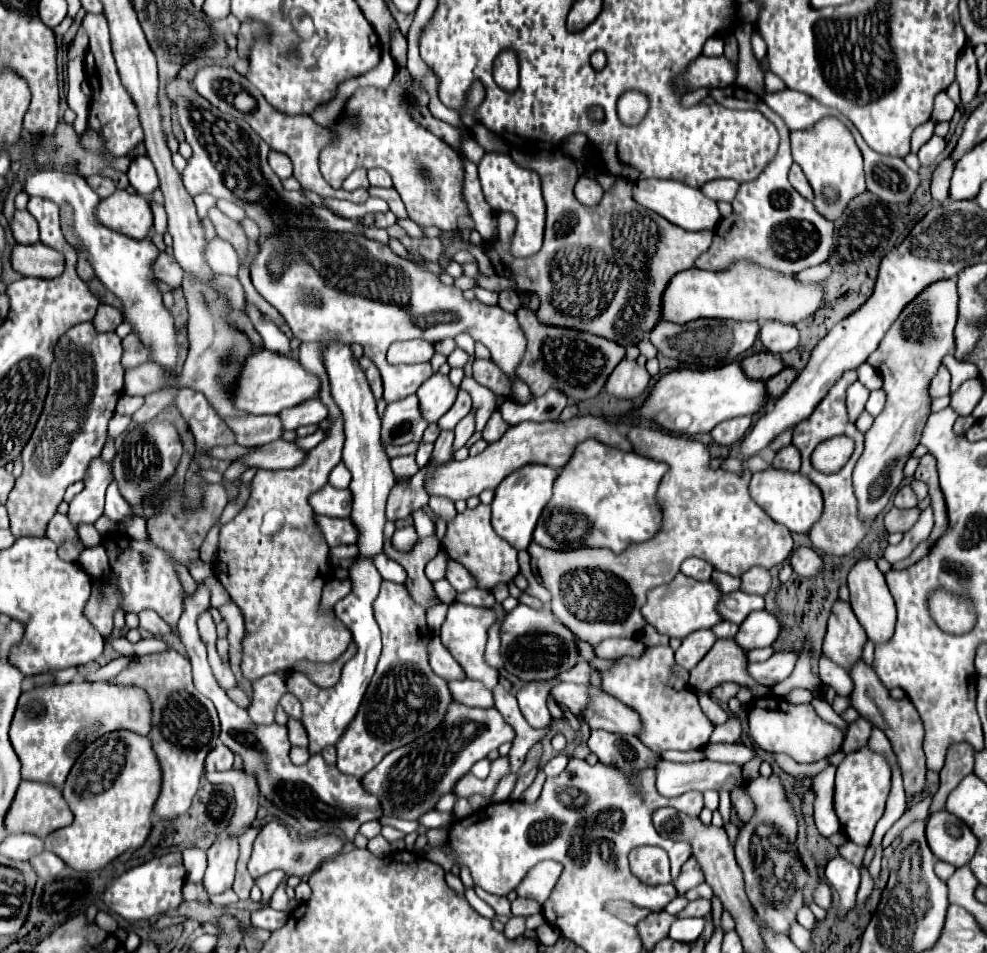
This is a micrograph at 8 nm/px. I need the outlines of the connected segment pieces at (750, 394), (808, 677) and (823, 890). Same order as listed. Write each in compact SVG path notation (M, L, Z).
M733 361L707 371L681 369L667 373L655 383L649 399L641 407L641 415L657 421L663 429L671 433L697 435L709 433L717 423L727 421L731 417L763 413L769 401L771 397L767 393L765 381L747 377L743 367L737 361Z
M805 643L805 649L803 649L803 653L801 653L801 657L799 657L799 661L797 661L797 665L795 665L795 671L793 671L783 683L777 683L777 685L771 687L771 691L773 691L775 695L785 697L787 693L791 693L791 691L797 689L797 687L815 693L819 687L823 687L821 679L813 673L809 653L811 653L811 645Z
M817 883L815 893L813 893L813 901L819 907L823 907L823 909L829 909L831 907L831 891L829 891L827 883Z

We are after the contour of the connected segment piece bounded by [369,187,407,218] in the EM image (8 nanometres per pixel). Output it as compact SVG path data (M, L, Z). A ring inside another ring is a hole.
M369 187L369 193L371 193L373 197L381 197L381 199L385 199L385 201L389 203L389 209L391 209L398 218L407 217L407 211L405 211L405 207L403 207L403 201L401 201L401 197L394 187Z

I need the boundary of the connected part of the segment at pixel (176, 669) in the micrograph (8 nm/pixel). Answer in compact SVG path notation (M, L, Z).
M173 649L137 657L135 663L127 665L113 679L113 683L139 685L147 689L153 701L153 729L149 739L163 771L163 785L155 805L155 815L173 821L191 807L191 801L199 789L199 779L205 771L205 755L209 755L209 751L217 745L221 727L213 701L195 689L189 659Z

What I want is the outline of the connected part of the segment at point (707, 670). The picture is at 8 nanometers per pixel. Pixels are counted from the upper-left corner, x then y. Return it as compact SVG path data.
M717 639L709 655L701 659L701 663L691 671L689 685L701 691L711 691L715 685L723 681L735 681L739 685L751 687L755 697L763 697L769 693L767 687L757 685L745 671L747 653L743 647L735 643L735 639Z

